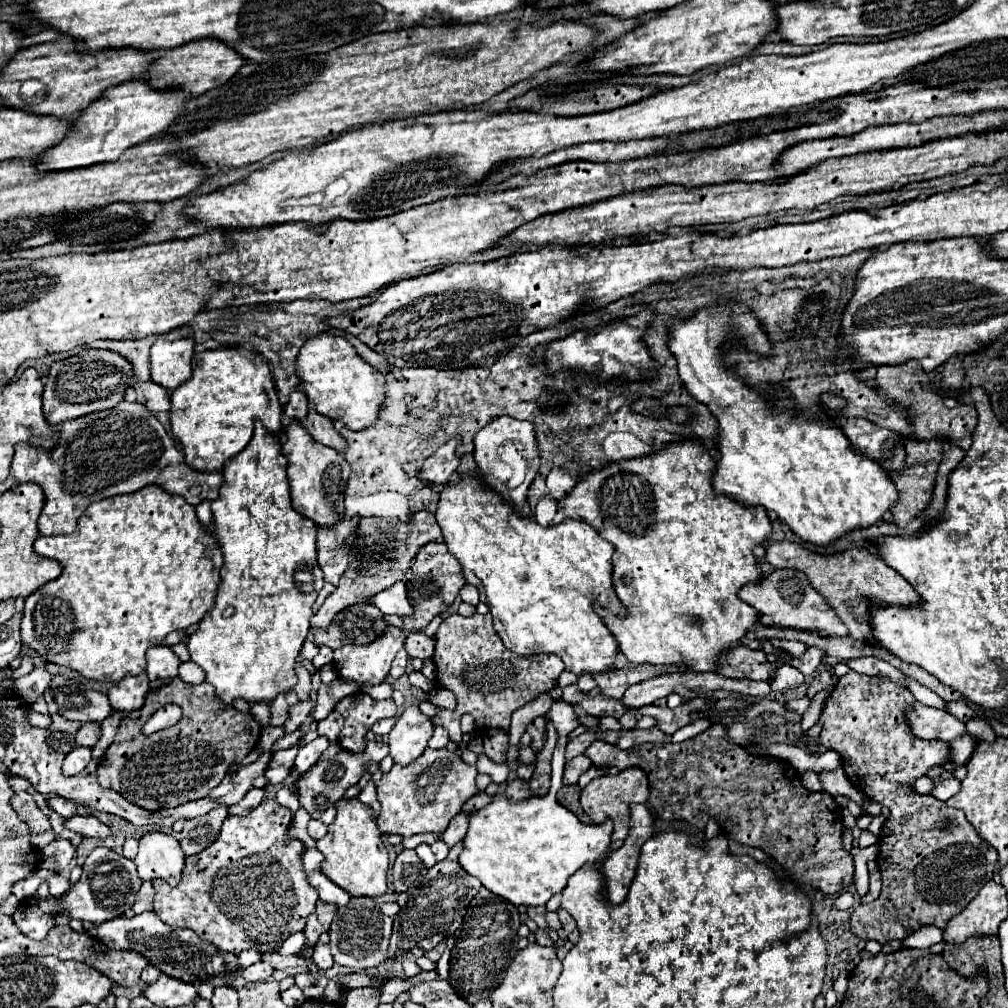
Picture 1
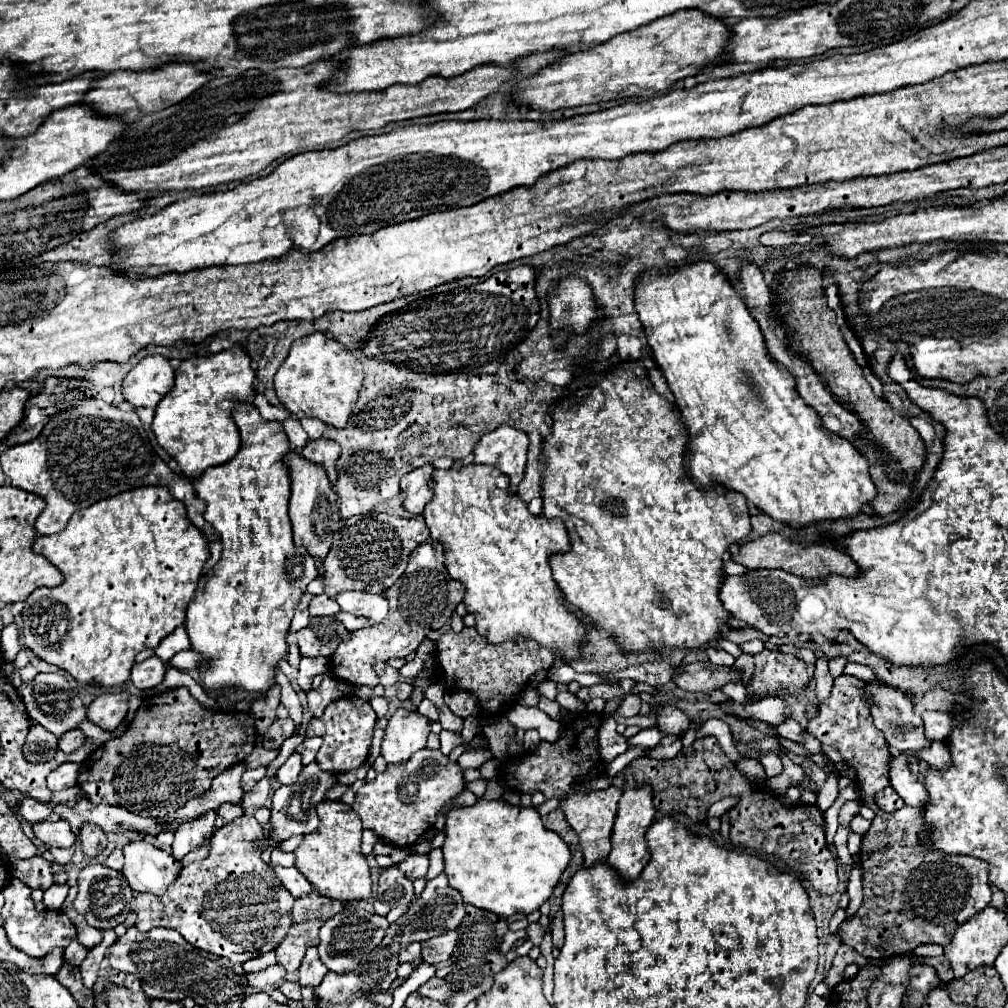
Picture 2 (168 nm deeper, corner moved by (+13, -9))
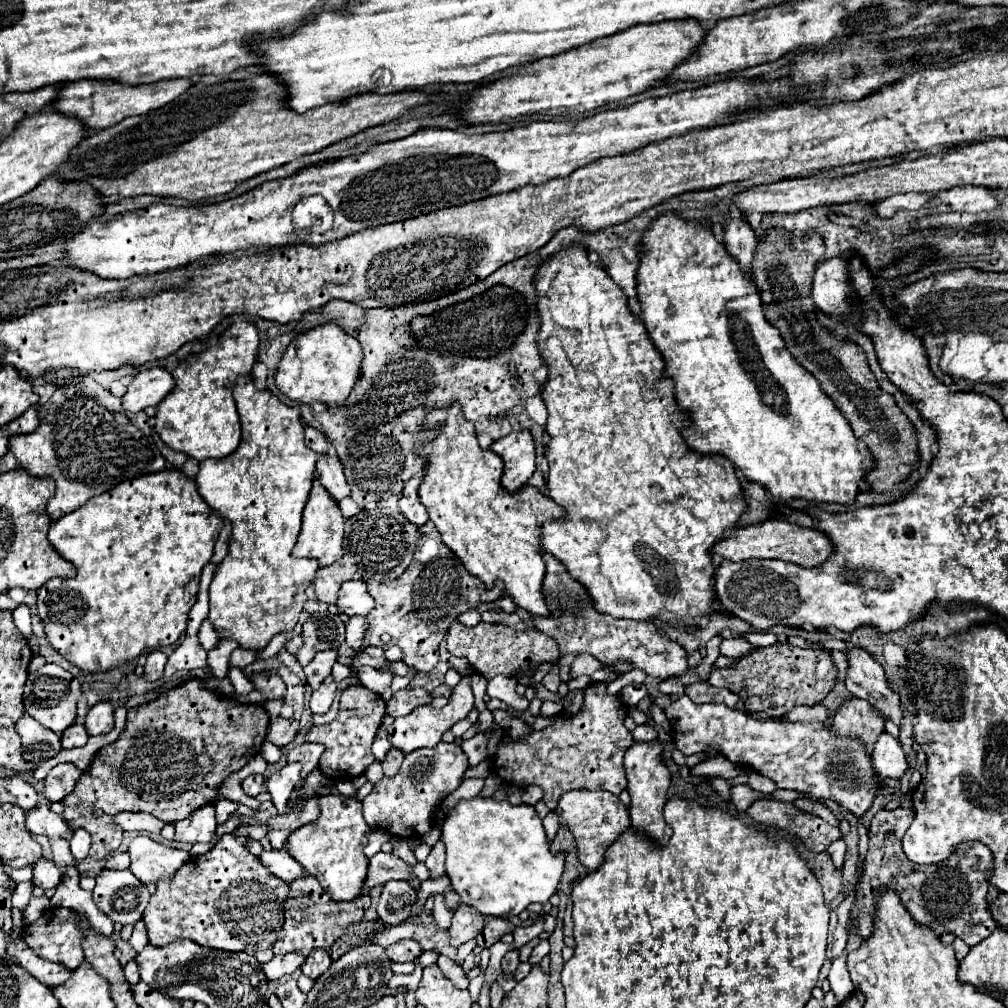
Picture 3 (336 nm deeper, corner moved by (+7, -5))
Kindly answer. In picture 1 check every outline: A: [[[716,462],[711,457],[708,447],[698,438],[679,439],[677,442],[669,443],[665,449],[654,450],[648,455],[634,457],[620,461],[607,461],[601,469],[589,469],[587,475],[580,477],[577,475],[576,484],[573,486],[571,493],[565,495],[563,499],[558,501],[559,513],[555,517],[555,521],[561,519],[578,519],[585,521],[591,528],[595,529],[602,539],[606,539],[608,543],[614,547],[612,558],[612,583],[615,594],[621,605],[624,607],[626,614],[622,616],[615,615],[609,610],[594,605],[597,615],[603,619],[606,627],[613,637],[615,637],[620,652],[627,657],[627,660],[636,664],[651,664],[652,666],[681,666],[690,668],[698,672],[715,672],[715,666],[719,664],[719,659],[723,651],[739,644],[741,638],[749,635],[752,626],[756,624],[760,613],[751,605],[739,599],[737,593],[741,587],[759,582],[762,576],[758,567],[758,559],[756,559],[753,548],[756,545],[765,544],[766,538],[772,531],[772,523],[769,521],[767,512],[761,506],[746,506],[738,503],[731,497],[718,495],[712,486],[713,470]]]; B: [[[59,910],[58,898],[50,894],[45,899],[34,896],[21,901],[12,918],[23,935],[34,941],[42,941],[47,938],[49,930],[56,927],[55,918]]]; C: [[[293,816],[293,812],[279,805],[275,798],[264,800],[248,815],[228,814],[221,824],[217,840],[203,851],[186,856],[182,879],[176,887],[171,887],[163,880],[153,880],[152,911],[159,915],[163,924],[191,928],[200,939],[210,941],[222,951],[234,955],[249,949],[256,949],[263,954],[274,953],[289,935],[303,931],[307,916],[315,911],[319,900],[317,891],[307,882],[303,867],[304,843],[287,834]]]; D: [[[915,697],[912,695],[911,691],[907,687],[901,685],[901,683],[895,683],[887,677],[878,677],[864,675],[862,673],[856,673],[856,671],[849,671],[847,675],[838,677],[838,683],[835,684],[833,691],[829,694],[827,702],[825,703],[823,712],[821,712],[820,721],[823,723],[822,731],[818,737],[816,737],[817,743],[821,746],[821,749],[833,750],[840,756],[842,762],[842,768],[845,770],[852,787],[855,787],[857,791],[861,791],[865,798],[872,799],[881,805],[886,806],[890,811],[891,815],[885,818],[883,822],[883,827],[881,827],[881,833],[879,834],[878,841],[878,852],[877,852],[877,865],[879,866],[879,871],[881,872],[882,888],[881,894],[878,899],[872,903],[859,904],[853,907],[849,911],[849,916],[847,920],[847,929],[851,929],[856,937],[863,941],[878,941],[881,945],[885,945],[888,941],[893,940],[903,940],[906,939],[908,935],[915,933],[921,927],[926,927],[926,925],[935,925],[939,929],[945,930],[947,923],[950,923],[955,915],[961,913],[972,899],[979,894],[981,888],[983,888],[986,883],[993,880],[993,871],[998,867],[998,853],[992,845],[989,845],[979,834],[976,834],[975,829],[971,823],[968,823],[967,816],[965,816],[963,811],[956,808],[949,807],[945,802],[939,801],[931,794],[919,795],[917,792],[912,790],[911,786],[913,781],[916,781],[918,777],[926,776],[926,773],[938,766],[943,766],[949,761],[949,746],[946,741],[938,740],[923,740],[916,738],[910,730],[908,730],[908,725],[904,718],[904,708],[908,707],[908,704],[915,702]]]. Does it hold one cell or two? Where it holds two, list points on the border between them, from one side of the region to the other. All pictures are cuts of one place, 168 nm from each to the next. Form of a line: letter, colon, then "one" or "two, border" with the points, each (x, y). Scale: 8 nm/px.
A: one
B: one
C: one
D: one

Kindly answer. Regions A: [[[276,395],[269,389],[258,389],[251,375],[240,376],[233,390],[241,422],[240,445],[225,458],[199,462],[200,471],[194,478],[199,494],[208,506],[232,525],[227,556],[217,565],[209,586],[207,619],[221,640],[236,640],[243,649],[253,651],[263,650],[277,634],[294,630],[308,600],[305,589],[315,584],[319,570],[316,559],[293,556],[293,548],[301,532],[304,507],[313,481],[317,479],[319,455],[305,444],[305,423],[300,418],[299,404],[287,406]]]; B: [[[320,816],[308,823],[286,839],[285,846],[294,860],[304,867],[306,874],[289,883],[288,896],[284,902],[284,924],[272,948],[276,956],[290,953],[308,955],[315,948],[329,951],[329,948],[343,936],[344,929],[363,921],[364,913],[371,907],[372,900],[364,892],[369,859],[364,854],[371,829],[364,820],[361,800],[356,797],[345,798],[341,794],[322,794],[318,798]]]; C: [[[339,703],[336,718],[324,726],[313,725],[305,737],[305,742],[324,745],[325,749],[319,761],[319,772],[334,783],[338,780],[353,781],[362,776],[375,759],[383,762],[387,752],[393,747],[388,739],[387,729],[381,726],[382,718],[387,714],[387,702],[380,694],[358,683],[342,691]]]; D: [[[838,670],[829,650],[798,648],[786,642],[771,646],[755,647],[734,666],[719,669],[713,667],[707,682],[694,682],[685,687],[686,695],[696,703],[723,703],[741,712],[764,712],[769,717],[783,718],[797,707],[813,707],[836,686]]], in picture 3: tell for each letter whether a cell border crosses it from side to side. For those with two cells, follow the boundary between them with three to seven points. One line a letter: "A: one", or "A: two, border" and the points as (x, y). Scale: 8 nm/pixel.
A: one
B: two, border (306, 874), (310, 874), (333, 899), (349, 900), (363, 892)
C: two, border (381, 726), (376, 731), (370, 747), (375, 758)
D: two, border (707, 681), (714, 686), (726, 687), (733, 691), (739, 697), (745, 711)

